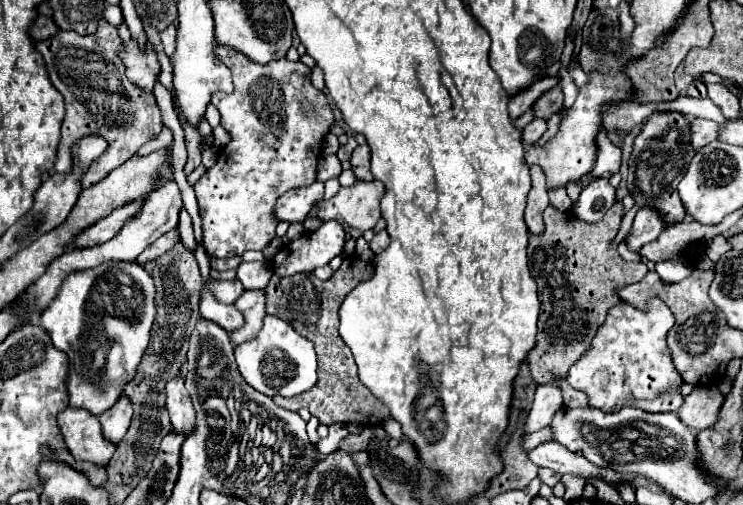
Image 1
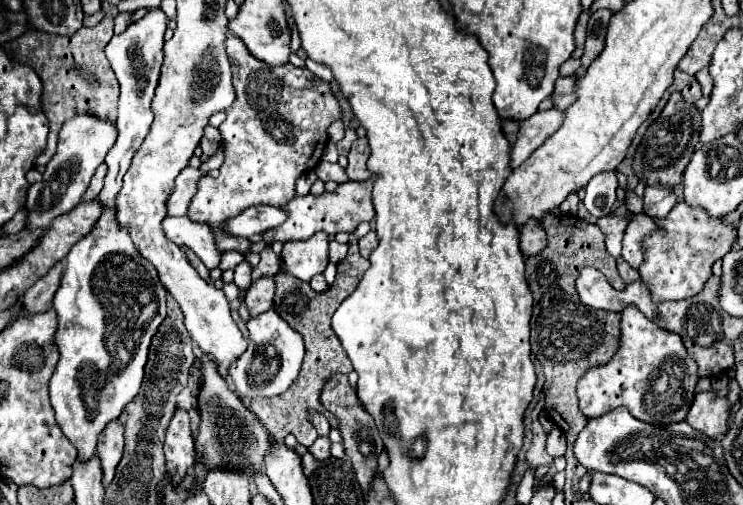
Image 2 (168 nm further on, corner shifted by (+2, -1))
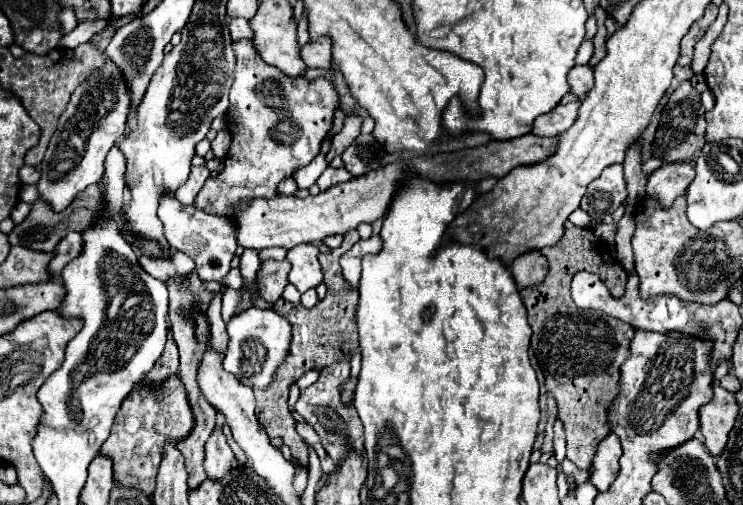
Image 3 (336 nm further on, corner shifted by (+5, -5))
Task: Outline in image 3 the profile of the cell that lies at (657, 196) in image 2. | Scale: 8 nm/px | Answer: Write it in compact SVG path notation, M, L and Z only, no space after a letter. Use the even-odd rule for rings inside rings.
M694 162L662 164L648 180L648 196L656 196L664 208L668 208L676 196L686 194L690 182L694 180Z

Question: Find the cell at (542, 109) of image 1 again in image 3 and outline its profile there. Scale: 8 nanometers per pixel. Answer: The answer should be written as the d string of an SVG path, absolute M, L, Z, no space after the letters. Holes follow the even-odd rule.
M576 64L572 70L570 70L570 74L568 74L570 78L570 86L572 86L572 94L576 94L580 100L584 98L584 94L592 88L592 84L594 84L594 68L592 66L588 66L588 64Z

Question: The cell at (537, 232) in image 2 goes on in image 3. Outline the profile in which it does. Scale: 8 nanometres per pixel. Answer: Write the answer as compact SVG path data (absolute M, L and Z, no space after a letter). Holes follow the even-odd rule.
M540 252L522 254L512 264L512 278L518 284L518 290L528 286L532 288L544 282L546 274L548 274L548 260Z

